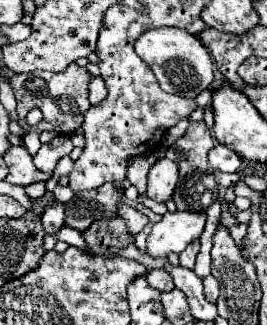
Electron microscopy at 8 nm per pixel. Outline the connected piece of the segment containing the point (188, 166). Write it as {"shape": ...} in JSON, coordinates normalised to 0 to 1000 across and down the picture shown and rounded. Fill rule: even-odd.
{"shape":[[[712,375],[712,394],[697,400],[697,412],[682,425],[667,425],[622,468],[622,480],[674,511],[674,554],[667,554],[667,572],[652,585],[652,622],[659,622],[667,646],[764,652],[779,665],[764,720],[749,726],[749,775],[742,775],[742,800],[734,800],[734,818],[727,818],[727,837],[749,855],[772,855],[787,843],[794,720],[801,720],[801,708],[824,683],[839,597],[861,572],[876,572],[899,554],[891,535],[824,535],[824,529],[794,523],[794,511],[779,511],[779,462],[794,462],[794,449],[801,449],[801,431],[794,431],[772,382],[764,375]],[[757,529],[772,529],[772,535],[757,535]]]}

